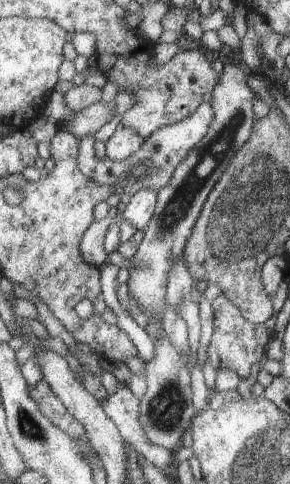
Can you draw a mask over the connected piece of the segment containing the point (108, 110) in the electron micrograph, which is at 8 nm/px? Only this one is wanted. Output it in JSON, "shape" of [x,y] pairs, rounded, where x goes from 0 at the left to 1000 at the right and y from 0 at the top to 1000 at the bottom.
{"shape":[[[390,209],[369,215],[345,211],[314,217],[297,225],[276,227],[245,252],[234,252],[207,267],[252,275],[272,285],[290,281],[317,283],[321,275],[345,271],[372,250],[393,246],[393,238],[400,238],[393,225],[400,225],[400,213]]]}

